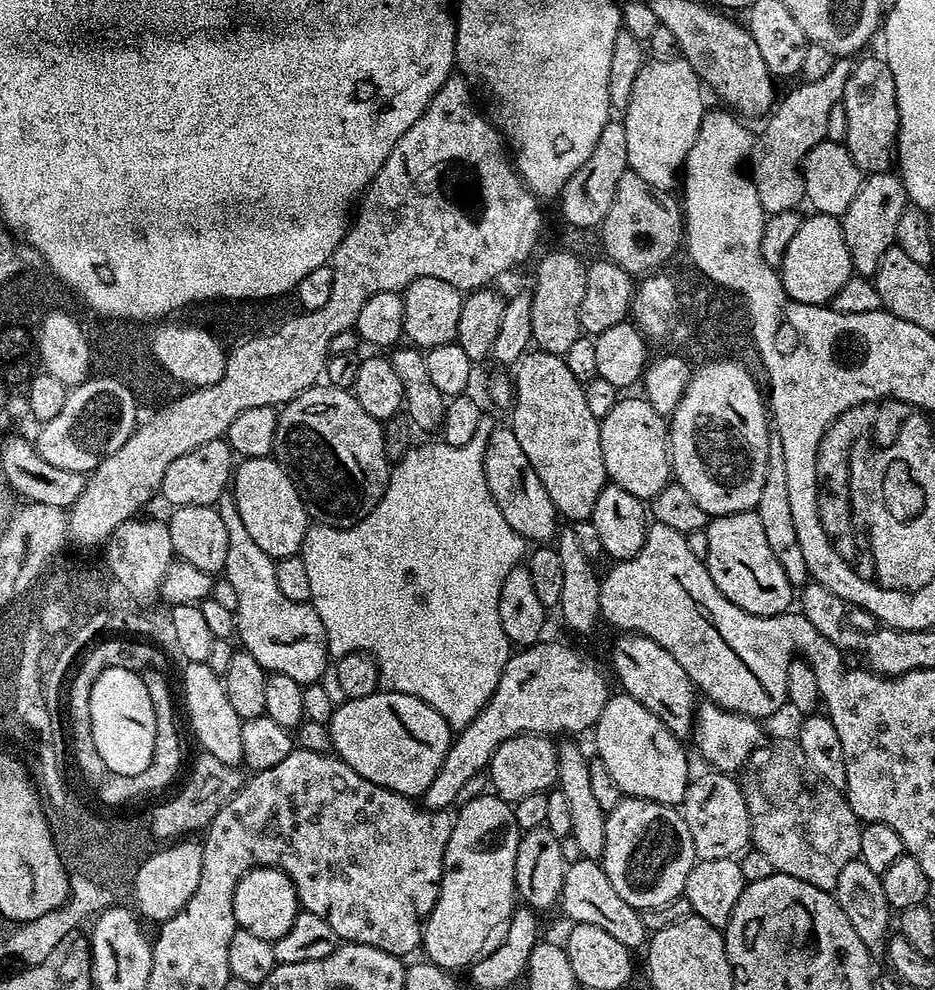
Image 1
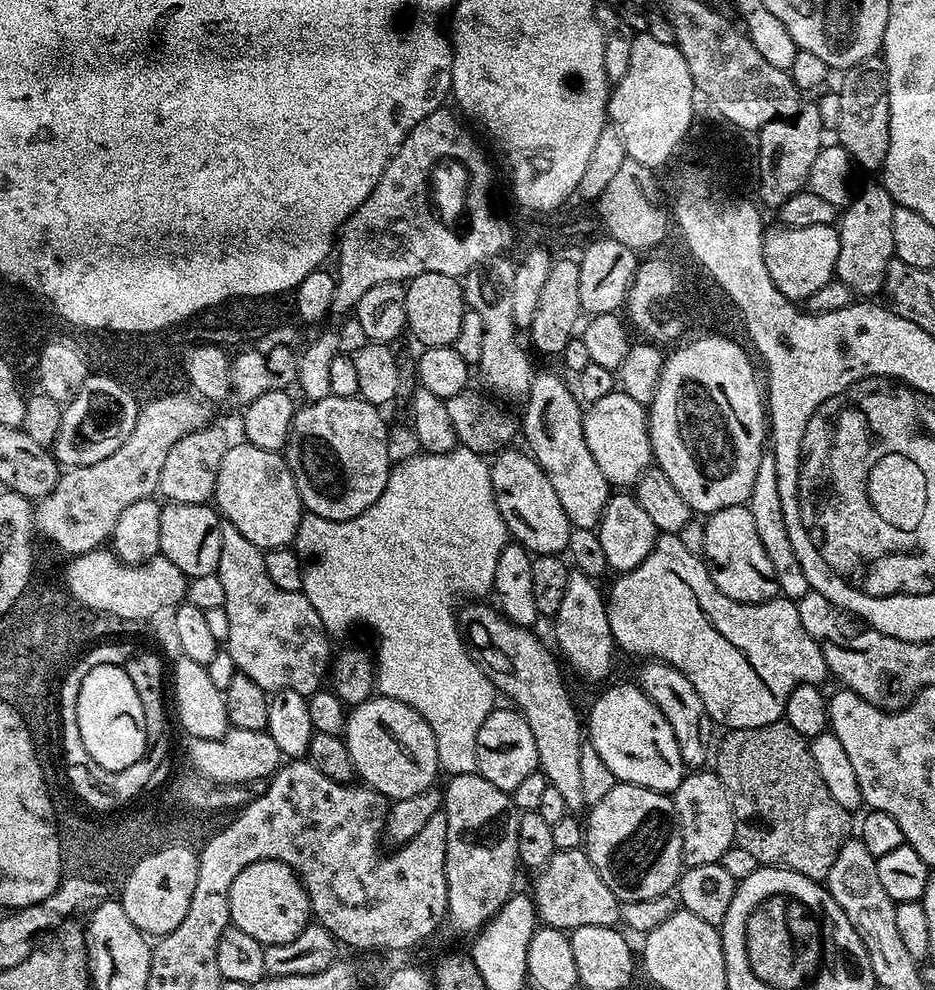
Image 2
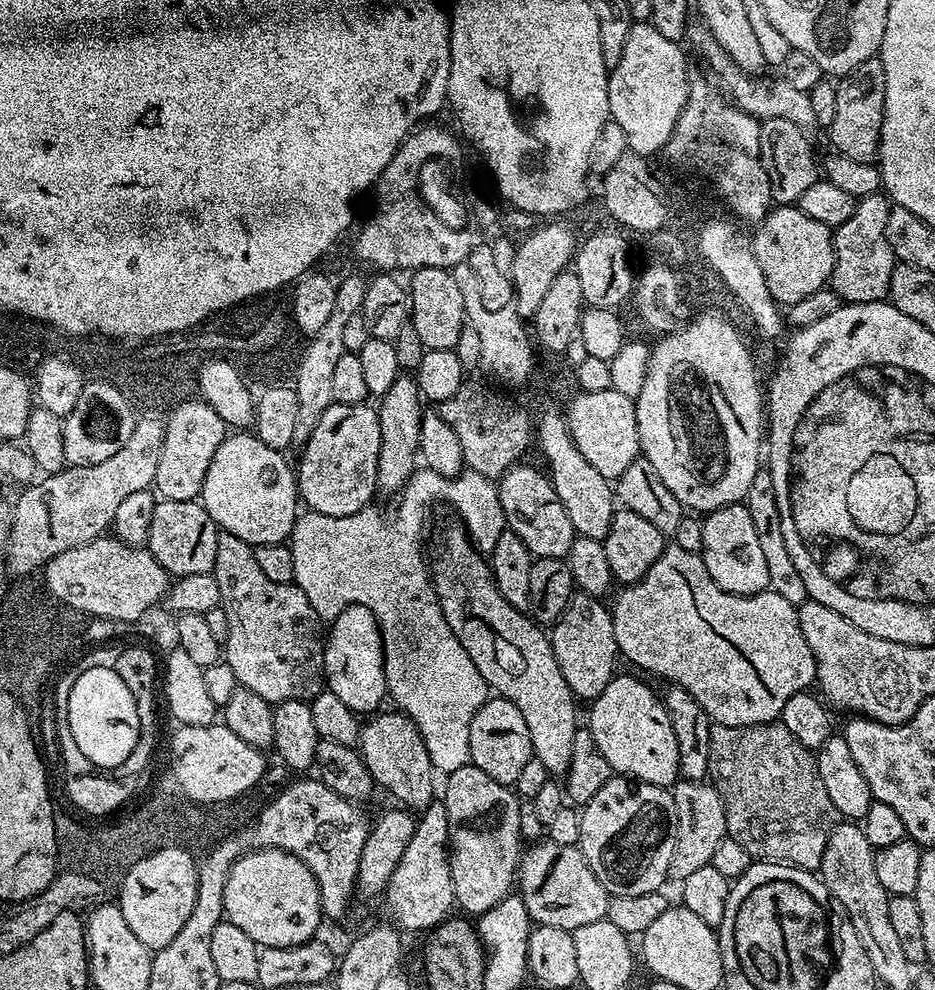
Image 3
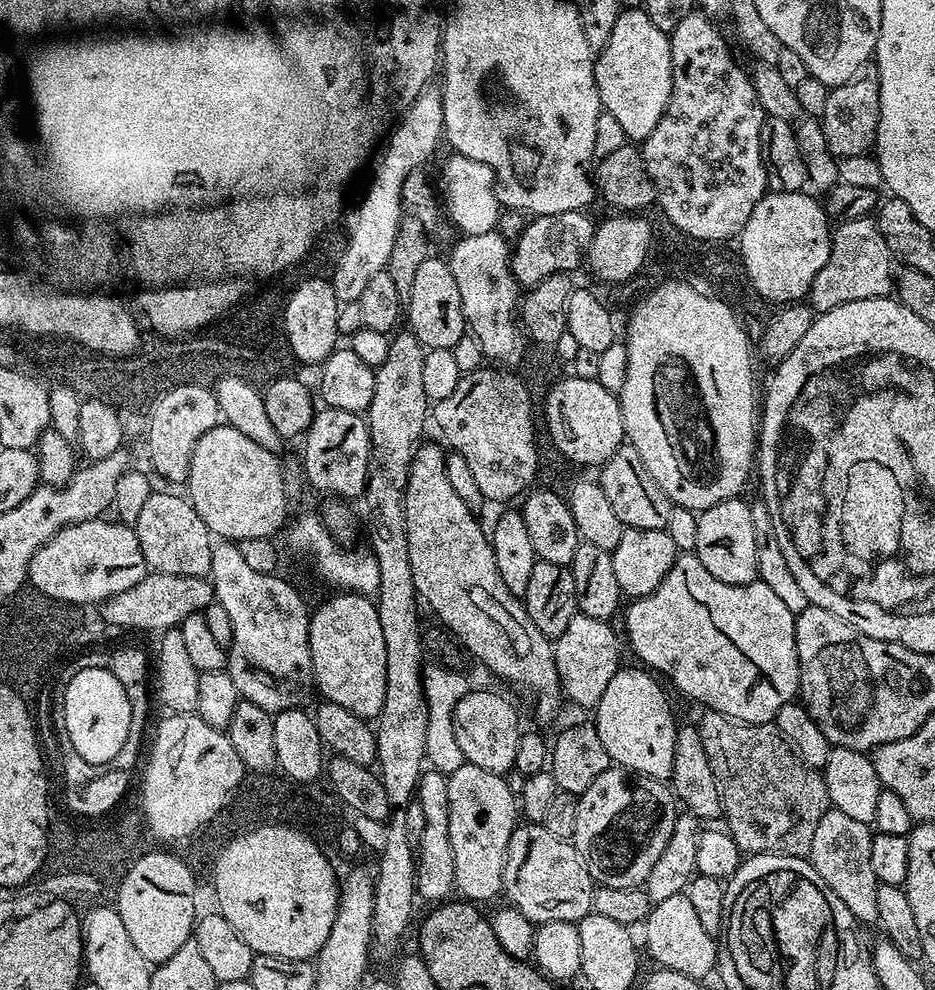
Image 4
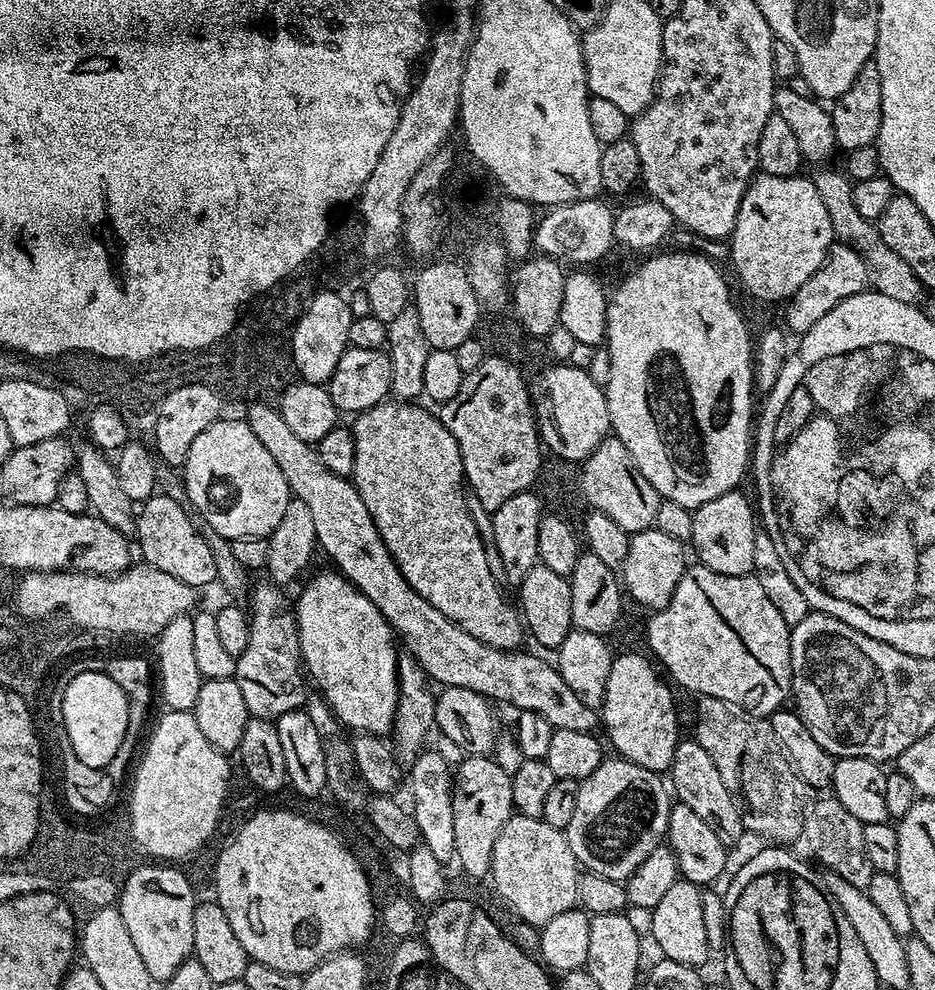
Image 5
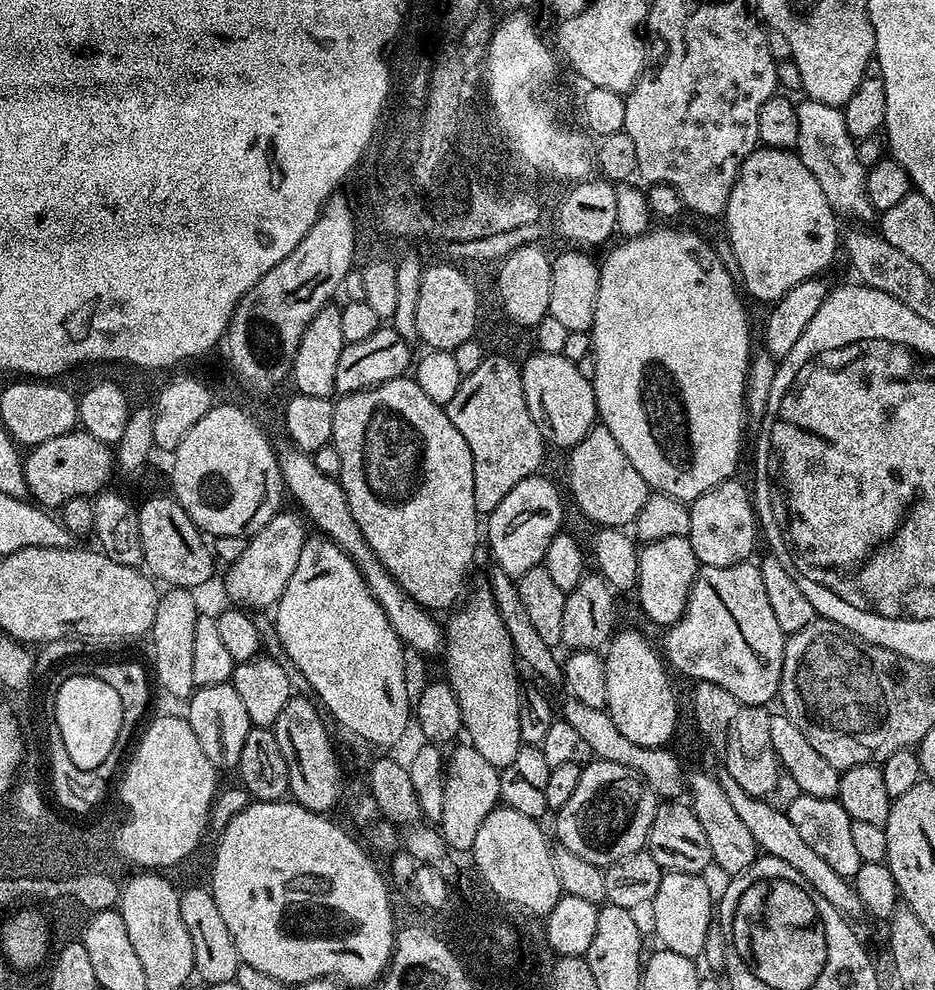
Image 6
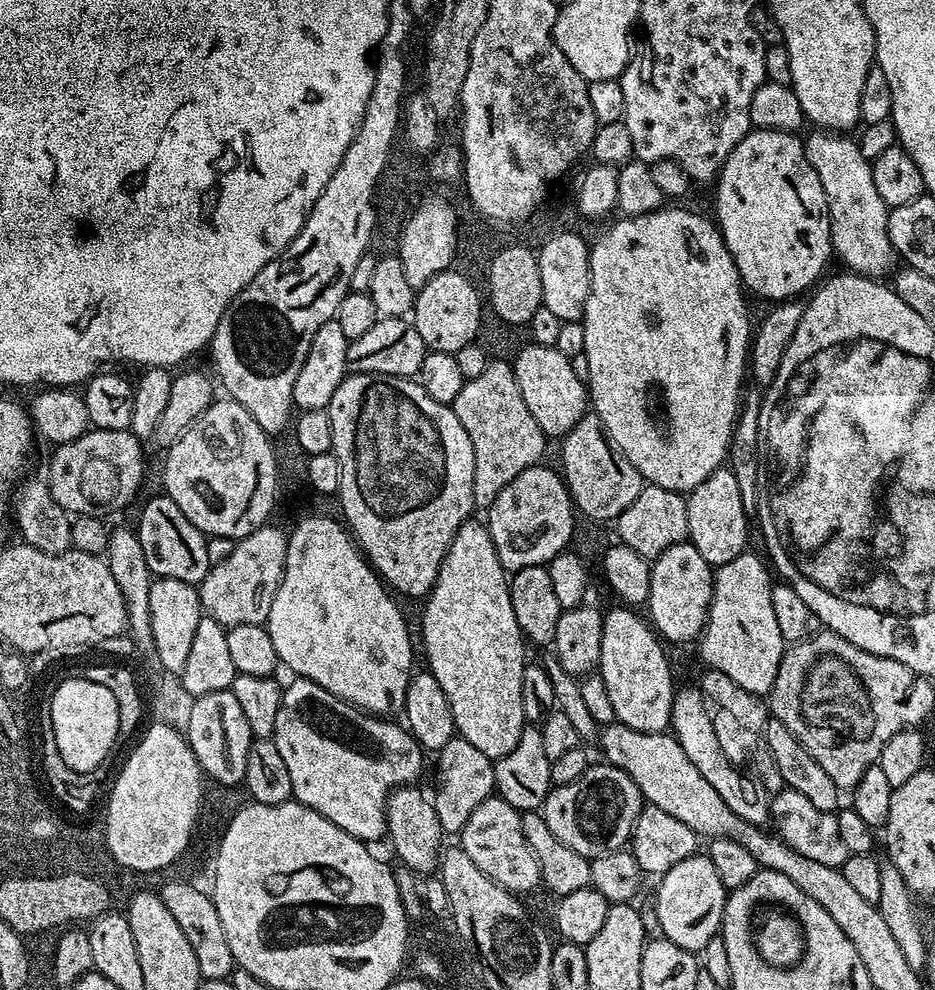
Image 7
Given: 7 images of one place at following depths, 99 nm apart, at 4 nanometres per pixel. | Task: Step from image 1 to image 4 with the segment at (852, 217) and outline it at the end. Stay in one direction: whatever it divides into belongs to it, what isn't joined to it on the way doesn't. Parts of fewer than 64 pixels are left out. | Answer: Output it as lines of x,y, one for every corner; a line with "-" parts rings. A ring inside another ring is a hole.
872,216
839,221
832,228
830,258
826,258
826,266
818,270
818,278
814,278
807,294
807,303
813,313
819,314
838,306
846,306
846,302
891,297
894,292
892,264
893,254
886,246
886,238
882,238
882,230

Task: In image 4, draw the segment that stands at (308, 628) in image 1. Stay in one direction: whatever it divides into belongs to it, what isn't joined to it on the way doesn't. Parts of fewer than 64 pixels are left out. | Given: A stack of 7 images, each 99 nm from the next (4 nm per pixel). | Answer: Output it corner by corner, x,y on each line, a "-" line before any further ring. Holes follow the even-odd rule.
236,542
213,543
210,579
215,603
226,609
226,614
234,626
234,638
227,649
226,671
230,678
234,678
234,686
241,700
254,702
254,706
262,706
262,710
273,714
295,708
307,709
313,703
312,695
315,697
318,689
314,662
310,658
310,607
308,608
307,602
300,597
299,590
290,581
283,580
280,574
258,574
258,570
253,570
242,559
242,550

